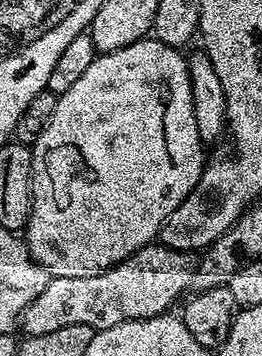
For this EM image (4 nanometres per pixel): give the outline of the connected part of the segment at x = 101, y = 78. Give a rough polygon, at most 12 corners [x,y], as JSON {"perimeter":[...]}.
{"perimeter":[[98,54],[32,144],[53,277],[147,247],[207,162],[186,56]]}

